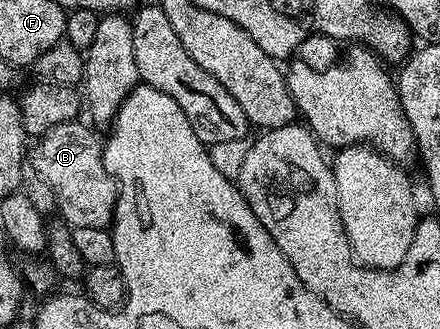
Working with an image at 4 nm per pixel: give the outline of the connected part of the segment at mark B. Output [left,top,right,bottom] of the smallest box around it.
[30,120,116,229]

